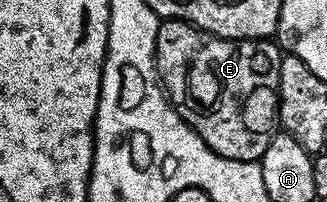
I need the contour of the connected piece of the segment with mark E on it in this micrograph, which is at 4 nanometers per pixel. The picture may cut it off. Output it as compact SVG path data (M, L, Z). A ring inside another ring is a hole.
M165 20L156 36L156 76L172 106L179 117L193 129L205 143L220 157L231 161L259 161L266 151L270 139L278 129L278 106L280 104L280 59L282 50L275 40L261 39L259 41L228 41L224 37L213 37L188 24L186 21Z

